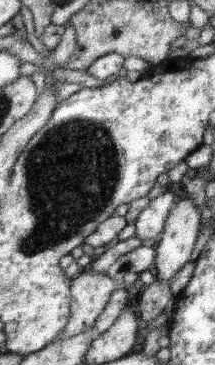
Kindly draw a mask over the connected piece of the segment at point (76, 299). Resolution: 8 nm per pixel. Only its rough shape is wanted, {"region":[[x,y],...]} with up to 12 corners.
{"region":[[105,272],[73,276],[72,317],[57,337],[94,326],[119,280]]}

